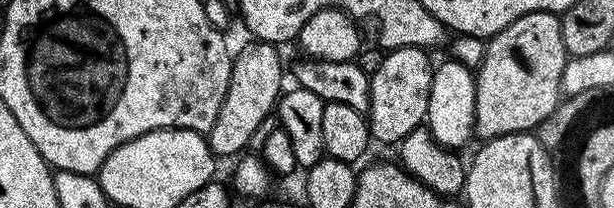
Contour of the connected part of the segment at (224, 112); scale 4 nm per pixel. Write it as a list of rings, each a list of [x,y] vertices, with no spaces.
[[[252,41],[238,56],[233,57],[231,81],[227,85],[223,105],[219,105],[219,117],[215,117],[215,125],[211,125],[207,133],[209,148],[214,156],[240,156],[248,148],[255,129],[263,119],[274,114],[277,101],[282,96],[280,81],[286,72],[281,65],[283,58],[272,43]]]

